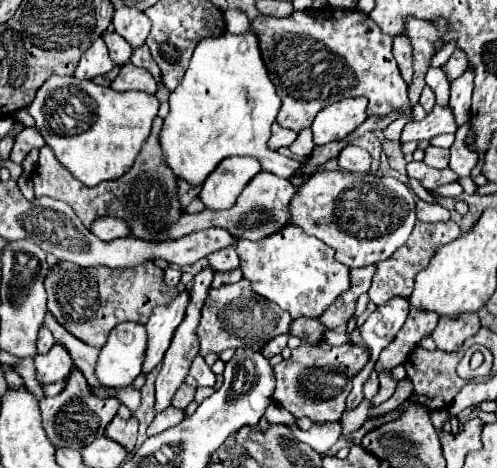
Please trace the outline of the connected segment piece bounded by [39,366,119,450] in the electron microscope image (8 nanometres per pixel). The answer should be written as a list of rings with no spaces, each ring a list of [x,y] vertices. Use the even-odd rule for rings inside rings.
[[[73,366],[67,384],[61,394],[57,396],[45,396],[39,402],[41,414],[43,414],[43,428],[47,432],[47,438],[55,448],[73,448],[81,450],[83,446],[91,444],[95,438],[103,436],[107,424],[113,420],[113,416],[119,410],[119,400],[117,398],[97,398],[93,396],[85,376]]]

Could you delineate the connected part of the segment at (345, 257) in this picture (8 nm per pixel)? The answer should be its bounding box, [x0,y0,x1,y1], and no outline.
[289,170,415,268]

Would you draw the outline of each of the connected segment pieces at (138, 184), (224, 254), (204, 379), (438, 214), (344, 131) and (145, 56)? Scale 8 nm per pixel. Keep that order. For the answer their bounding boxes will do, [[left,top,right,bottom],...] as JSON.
[[31,116,183,240],[207,248,239,270],[191,356,215,386],[417,200,449,222],[311,98,365,146],[131,46,161,82]]

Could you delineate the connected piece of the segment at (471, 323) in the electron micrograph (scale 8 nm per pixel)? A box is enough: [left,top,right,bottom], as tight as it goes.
[433,314,481,352]

